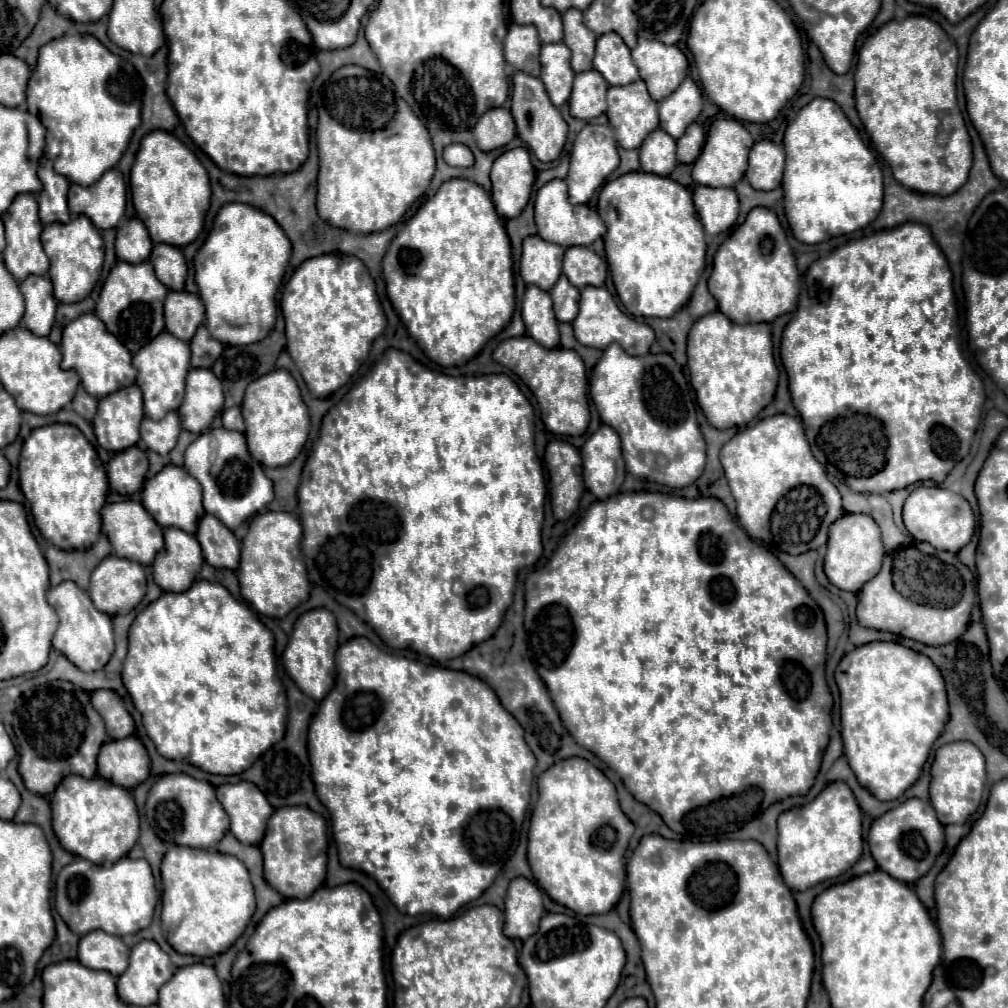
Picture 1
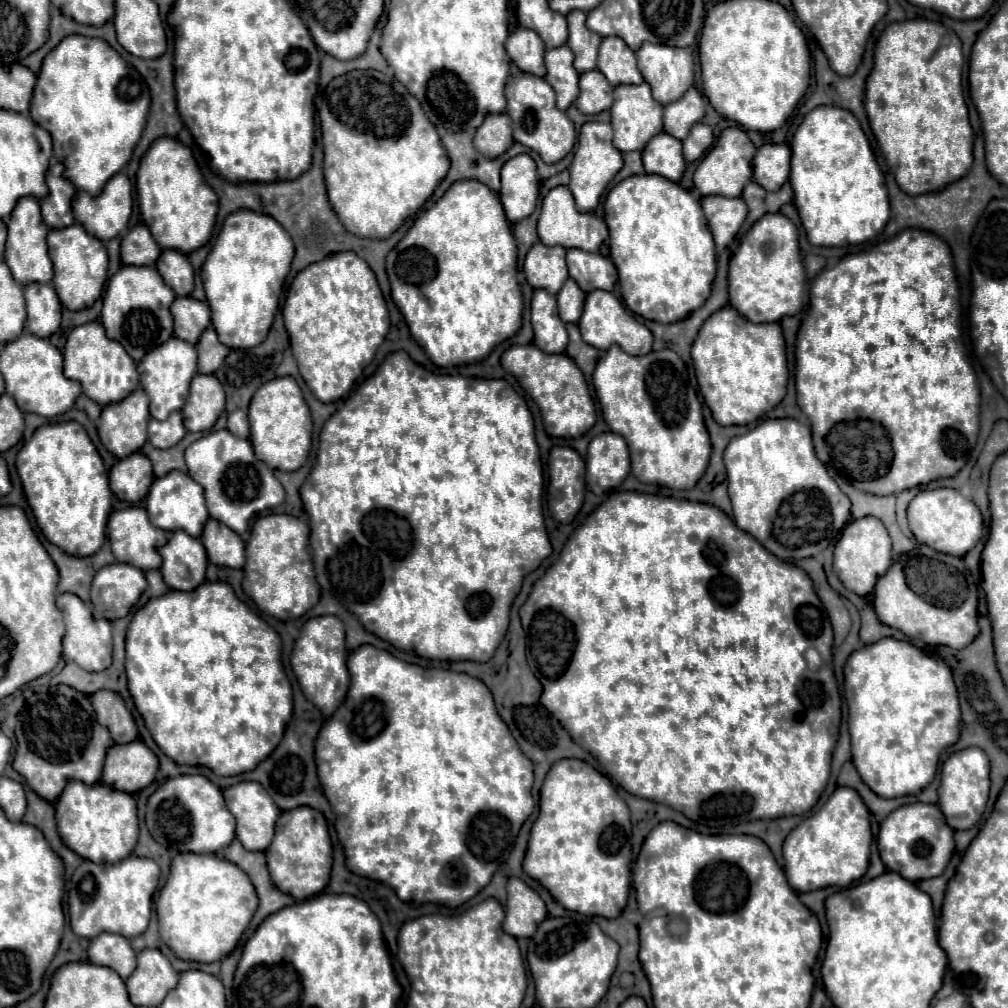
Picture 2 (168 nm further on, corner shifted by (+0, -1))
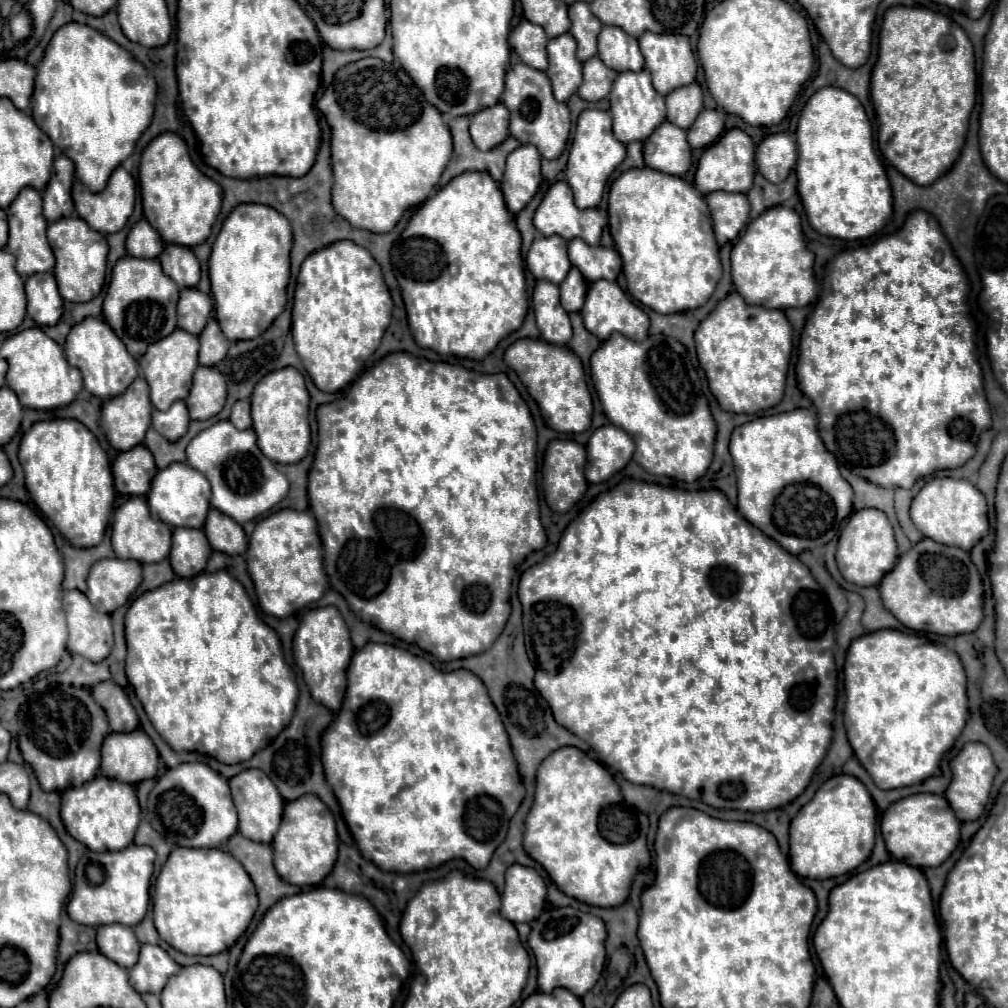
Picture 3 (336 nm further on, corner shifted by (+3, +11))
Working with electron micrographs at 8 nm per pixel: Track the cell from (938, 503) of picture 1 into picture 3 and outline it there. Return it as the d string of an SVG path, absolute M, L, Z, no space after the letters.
M931 479L911 503L911 521L915 527L929 539L953 547L961 547L971 551L971 547L987 533L989 517L987 517L987 501L983 493L965 479Z

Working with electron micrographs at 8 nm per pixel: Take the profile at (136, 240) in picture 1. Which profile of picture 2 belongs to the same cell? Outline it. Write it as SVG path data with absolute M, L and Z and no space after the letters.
M146 225L132 227L122 237L122 263L124 265L154 265L162 249L152 239Z

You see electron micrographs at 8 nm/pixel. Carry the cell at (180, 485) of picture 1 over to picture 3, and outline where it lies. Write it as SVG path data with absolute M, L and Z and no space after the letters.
M171 463L153 477L151 489L147 493L147 503L153 519L161 519L171 527L201 529L205 523L205 515L209 511L209 497L211 497L211 487L205 475L201 475L197 469L189 467L187 463Z

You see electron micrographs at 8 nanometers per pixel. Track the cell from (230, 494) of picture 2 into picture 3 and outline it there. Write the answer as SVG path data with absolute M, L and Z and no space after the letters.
M217 421L209 429L197 433L187 445L187 463L209 479L213 489L211 507L233 517L237 523L245 523L263 515L289 491L287 477L277 471L271 459L261 455L255 431L239 431L231 421Z

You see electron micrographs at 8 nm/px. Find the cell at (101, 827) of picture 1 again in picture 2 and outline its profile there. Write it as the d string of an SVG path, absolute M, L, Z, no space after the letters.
M68 783L64 789L64 795L60 795L56 803L56 823L58 833L62 841L80 857L92 861L92 863L116 863L120 859L126 859L136 841L138 841L138 813L136 813L136 801L132 795L116 791L112 787L104 787L102 783L96 783L92 787L84 783Z

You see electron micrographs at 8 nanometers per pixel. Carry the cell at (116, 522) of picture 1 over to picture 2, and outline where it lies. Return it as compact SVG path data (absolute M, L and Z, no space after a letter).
M128 507L122 511L114 511L108 521L108 539L110 539L112 553L118 563L130 563L142 571L160 569L162 557L158 549L164 543L168 543L166 533L160 531L158 527L152 527L152 523L148 521L148 513L144 507Z

